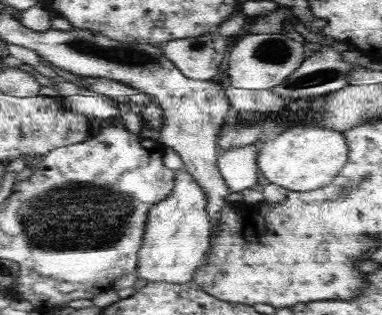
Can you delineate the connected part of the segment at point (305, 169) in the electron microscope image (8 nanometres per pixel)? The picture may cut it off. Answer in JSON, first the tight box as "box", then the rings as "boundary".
{"box":[257,125,348,191],"boundary":[[[301,125],[285,130],[259,145],[257,167],[269,180],[293,191],[309,191],[329,185],[345,165],[348,145],[342,132],[325,126]]]}

